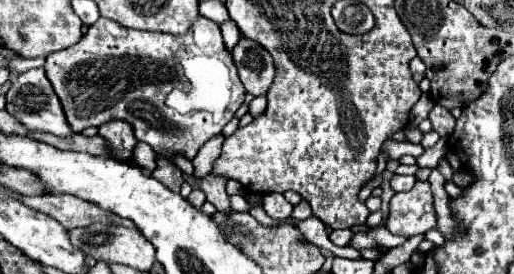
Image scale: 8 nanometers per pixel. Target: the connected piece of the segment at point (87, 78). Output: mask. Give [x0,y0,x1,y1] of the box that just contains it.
[45,17,245,161]

